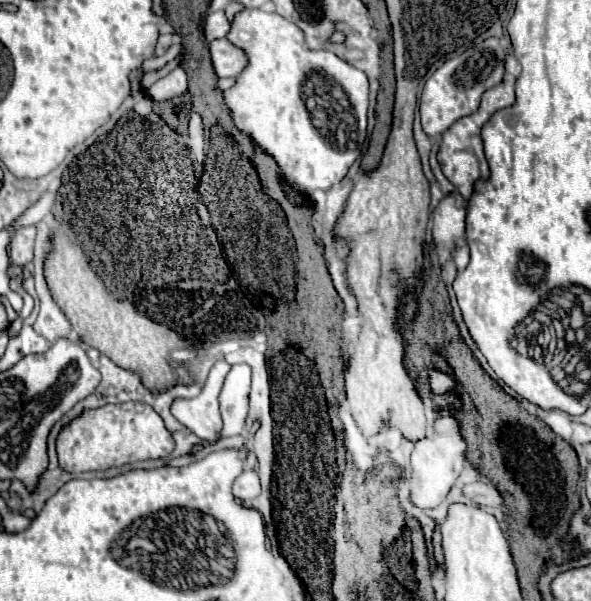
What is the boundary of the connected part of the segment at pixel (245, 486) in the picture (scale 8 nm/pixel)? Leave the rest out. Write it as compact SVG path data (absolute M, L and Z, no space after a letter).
M246 471L242 473L236 483L234 483L234 495L238 499L242 499L246 505L256 499L260 495L260 483L258 483L258 475L254 471Z

